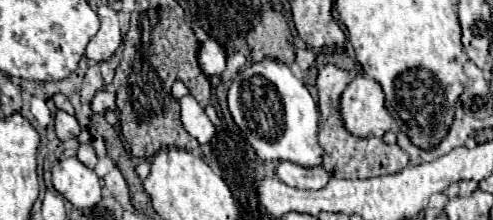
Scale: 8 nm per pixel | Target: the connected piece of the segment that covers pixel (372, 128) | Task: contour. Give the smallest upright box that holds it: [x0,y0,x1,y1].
[339,73,393,137]

